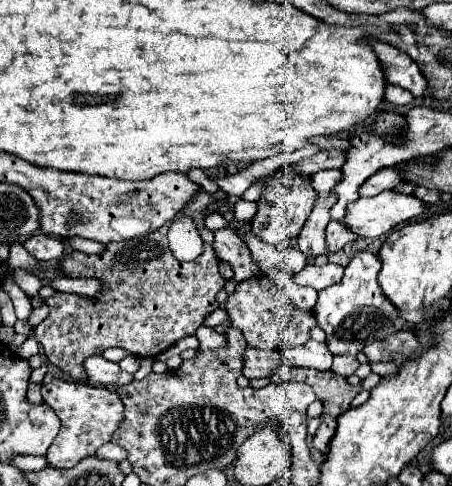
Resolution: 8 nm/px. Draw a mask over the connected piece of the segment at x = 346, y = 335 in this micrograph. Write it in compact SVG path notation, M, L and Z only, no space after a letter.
M360 251L344 267L342 281L318 293L314 315L316 315L318 327L326 333L326 345L332 353L356 355L364 349L364 345L386 339L388 335L404 327L404 319L400 319L396 307L388 299L384 299L384 293L380 291L380 285L376 279L380 273L380 267L382 263L378 255L370 251Z

